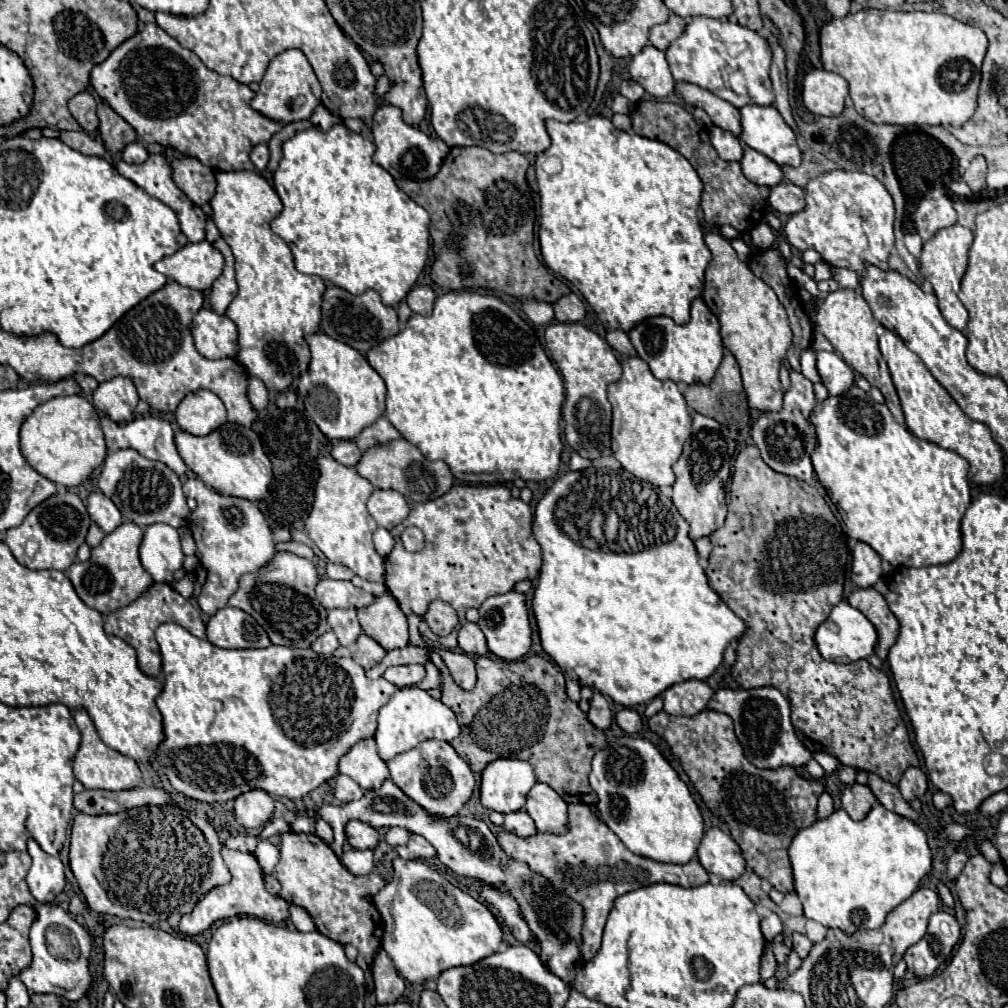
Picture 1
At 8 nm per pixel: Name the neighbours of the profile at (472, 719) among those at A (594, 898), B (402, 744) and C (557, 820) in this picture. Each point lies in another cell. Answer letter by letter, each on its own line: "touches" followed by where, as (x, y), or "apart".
A: touches (581, 801)
B: touches (455, 717)
C: touches (553, 789)

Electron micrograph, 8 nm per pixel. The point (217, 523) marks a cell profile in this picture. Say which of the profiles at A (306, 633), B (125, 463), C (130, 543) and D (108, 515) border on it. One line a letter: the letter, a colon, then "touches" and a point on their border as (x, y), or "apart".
A: touches (249, 572)
B: touches (182, 488)
C: apart
D: apart

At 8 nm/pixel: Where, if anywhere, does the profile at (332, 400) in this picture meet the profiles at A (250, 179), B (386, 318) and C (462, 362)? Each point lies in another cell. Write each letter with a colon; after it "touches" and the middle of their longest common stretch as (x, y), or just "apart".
A: touches (309, 353)
B: touches (341, 341)
C: touches (381, 379)

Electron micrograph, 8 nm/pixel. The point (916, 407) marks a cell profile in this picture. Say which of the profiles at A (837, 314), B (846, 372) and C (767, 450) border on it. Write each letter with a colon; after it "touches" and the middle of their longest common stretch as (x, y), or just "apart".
A: touches (891, 378)
B: apart
C: apart

